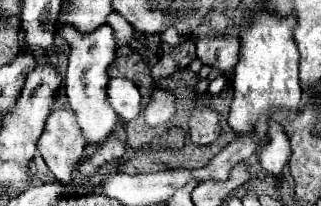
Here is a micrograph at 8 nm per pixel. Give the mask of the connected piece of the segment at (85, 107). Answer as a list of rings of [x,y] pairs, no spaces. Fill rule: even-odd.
[[[106,24],[94,30],[92,34],[80,36],[74,28],[64,26],[60,30],[60,36],[68,42],[70,46],[70,62],[68,62],[68,76],[64,76],[64,88],[66,88],[66,78],[68,78],[68,88],[66,96],[70,102],[70,108],[76,112],[78,126],[82,126],[84,138],[88,144],[100,144],[116,124],[116,112],[108,104],[108,82],[110,82],[110,68],[118,60],[118,42],[114,36],[114,30]]]

